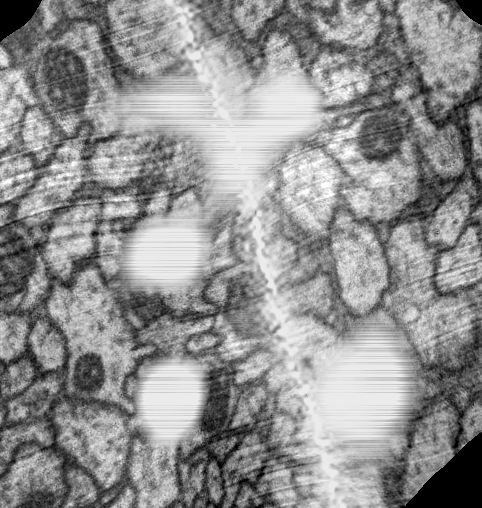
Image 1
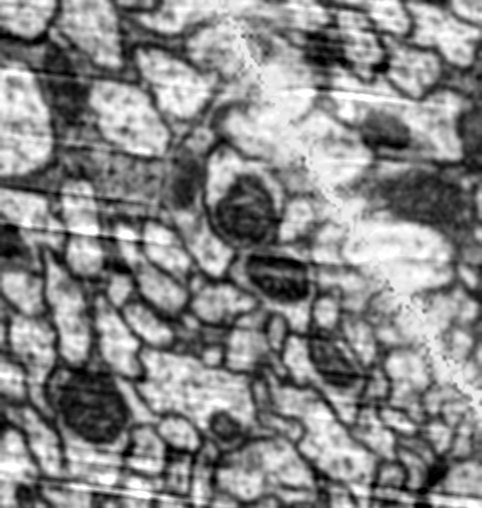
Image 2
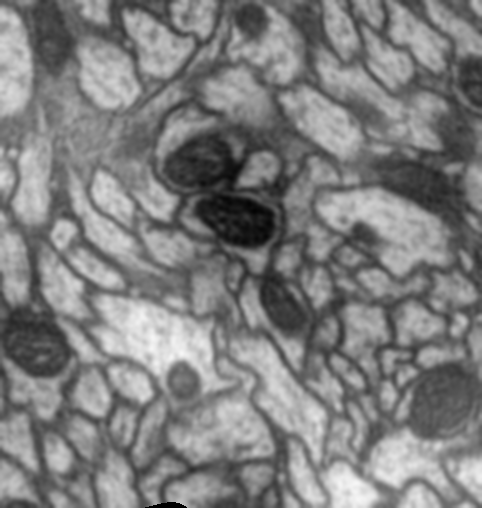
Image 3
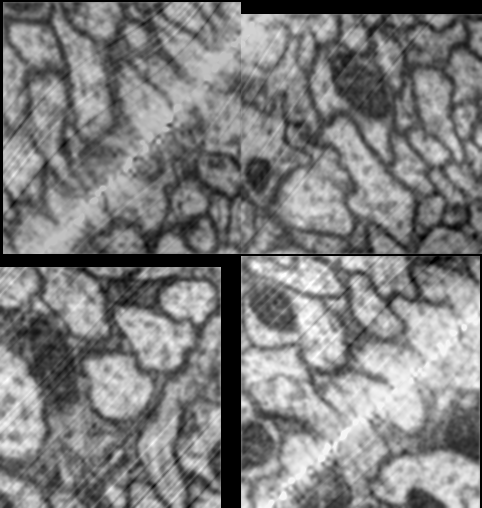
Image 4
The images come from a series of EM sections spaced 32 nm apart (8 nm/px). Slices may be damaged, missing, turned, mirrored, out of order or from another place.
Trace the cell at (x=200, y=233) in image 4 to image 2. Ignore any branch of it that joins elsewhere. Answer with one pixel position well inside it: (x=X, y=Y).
(x=138, y=494)

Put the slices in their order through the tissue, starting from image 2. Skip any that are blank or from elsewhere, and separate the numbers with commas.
2, 3, 1, 4

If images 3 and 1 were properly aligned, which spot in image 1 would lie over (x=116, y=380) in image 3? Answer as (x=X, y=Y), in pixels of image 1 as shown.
(x=38, y=335)

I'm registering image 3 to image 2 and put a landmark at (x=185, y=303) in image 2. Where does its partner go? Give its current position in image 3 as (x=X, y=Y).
(x=132, y=246)

